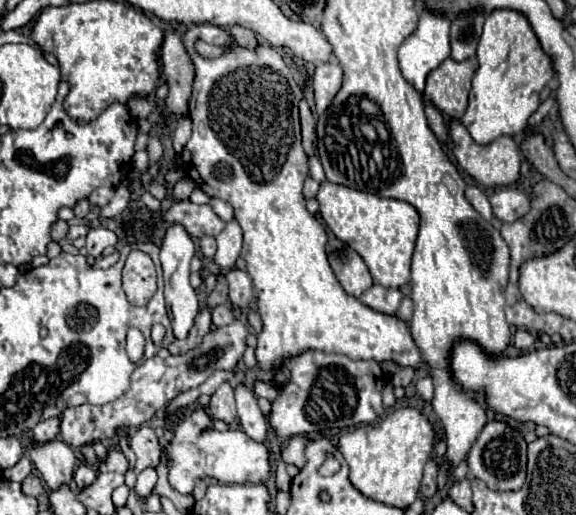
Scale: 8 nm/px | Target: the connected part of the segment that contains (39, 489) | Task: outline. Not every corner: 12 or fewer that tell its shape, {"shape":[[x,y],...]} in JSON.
{"shape":[[37,475],[23,481],[25,495],[47,495],[43,481]]}

